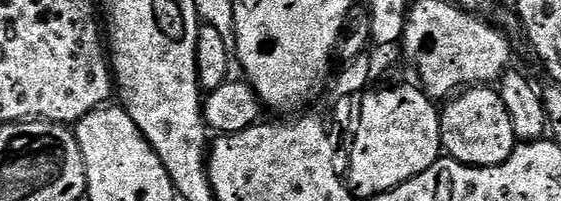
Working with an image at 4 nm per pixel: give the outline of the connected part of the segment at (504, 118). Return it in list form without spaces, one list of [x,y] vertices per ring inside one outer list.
[[[487,85],[467,87],[444,105],[447,106],[442,106],[439,126],[446,156],[462,165],[503,165],[505,159],[509,159],[517,138],[498,88]]]

